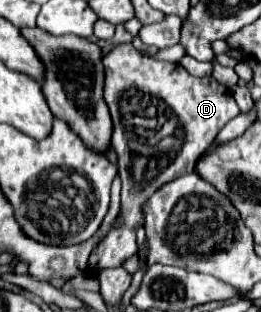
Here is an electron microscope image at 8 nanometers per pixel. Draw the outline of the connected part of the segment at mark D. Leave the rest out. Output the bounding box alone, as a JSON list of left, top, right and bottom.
[87,43,239,275]

